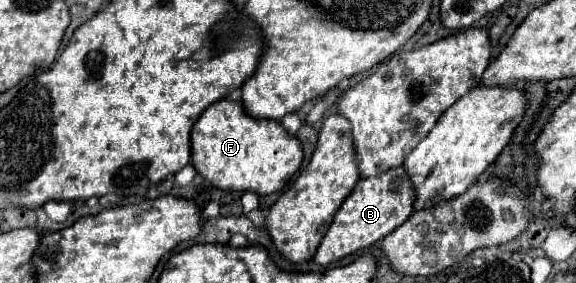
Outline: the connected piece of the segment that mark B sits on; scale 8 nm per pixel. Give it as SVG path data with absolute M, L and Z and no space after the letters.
M393 168L387 170L375 178L363 178L355 184L351 194L343 200L343 206L335 212L333 222L329 230L325 232L317 252L313 254L313 262L327 266L331 262L337 262L349 254L355 254L363 248L369 248L371 244L385 238L389 232L399 228L413 212L413 188L407 182L405 170Z

